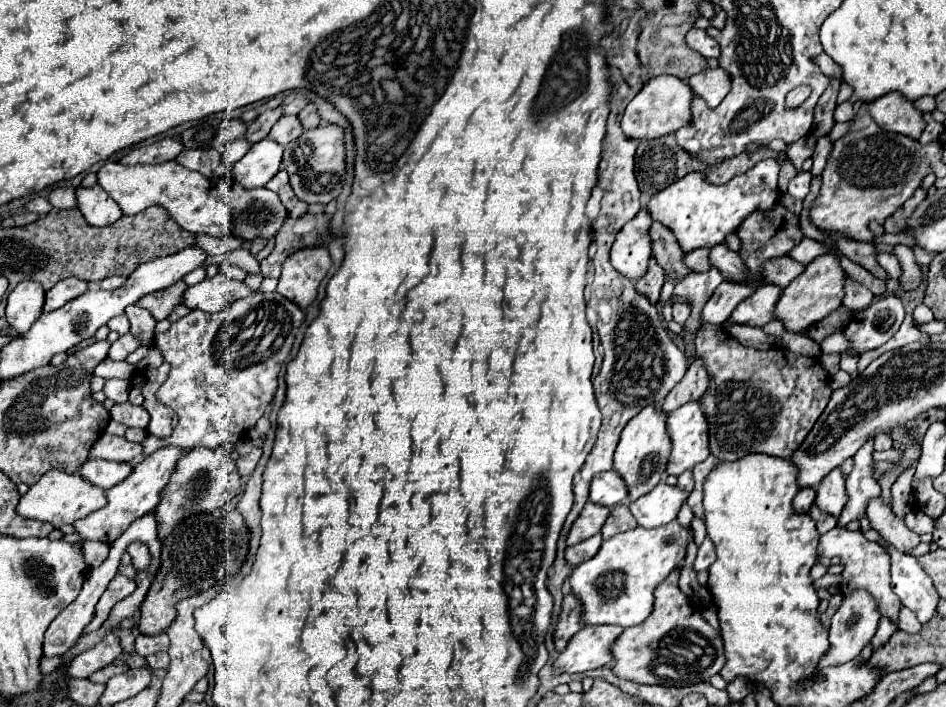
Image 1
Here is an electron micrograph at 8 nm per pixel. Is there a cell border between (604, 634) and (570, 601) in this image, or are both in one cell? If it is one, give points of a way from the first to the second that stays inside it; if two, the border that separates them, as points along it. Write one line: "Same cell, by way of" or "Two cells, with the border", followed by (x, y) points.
Two cells, with the border (560, 653), (566, 648), (566, 645), (569, 643), (569, 640), (579, 630), (581, 630), (581, 628), (584, 628), (586, 625)

